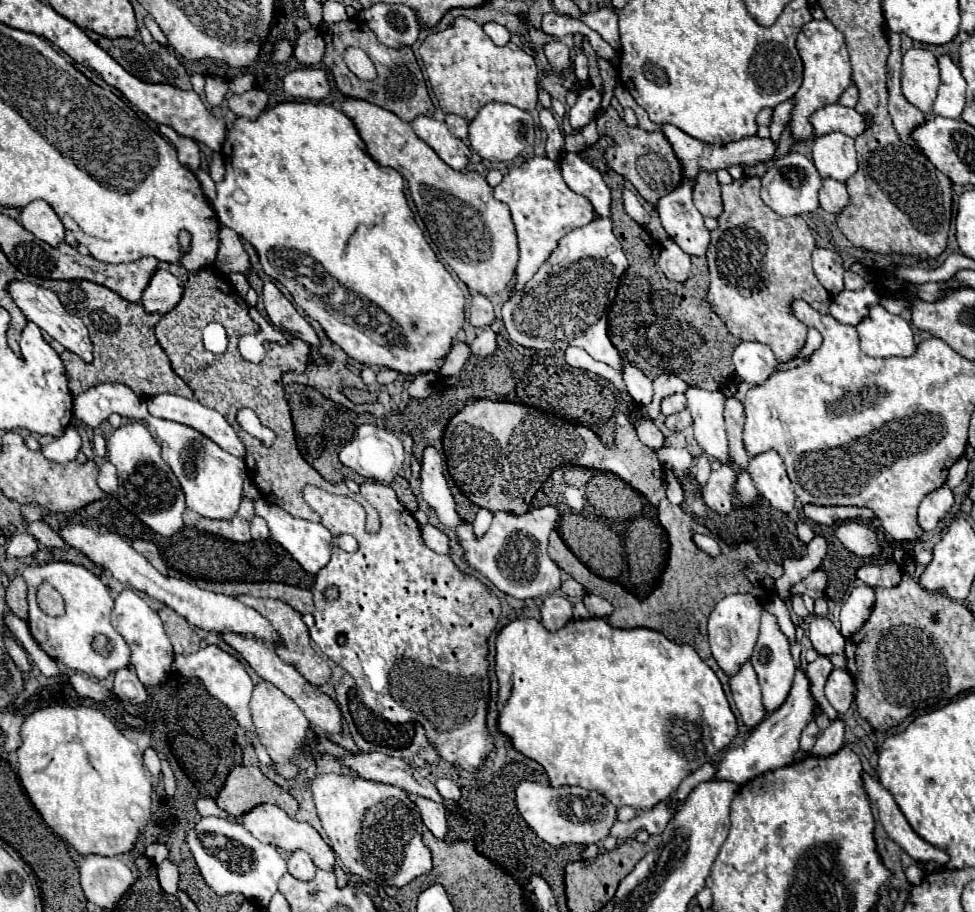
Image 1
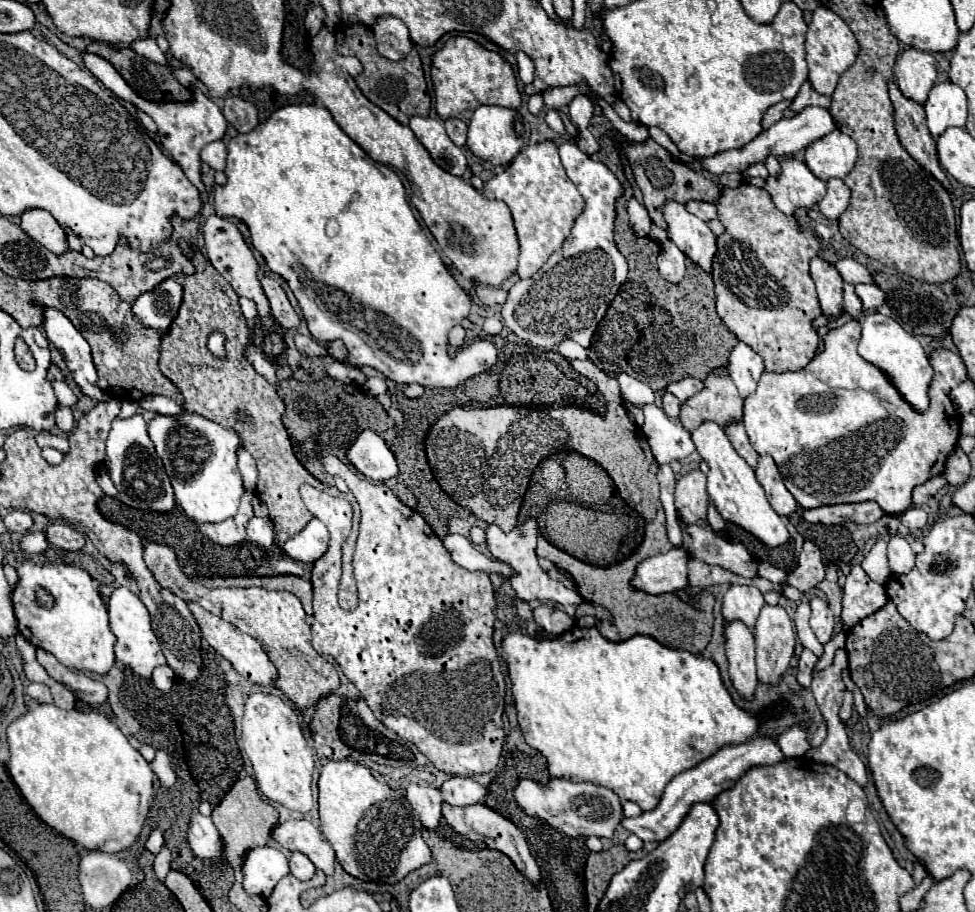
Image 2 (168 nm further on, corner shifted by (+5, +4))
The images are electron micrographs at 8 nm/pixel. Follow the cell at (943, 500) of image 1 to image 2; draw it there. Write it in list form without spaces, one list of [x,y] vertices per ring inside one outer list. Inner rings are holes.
[[[910,507],[910,509],[906,509],[906,511],[900,515],[900,521],[902,521],[904,527],[908,527],[910,531],[916,533],[916,531],[922,531],[922,529],[926,527],[928,515],[926,515],[926,511],[920,509],[920,507]]]

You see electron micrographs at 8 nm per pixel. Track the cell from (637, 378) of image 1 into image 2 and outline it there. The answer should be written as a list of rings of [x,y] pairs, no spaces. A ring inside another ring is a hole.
[[[644,405],[642,411],[642,431],[658,465],[666,465],[676,459],[686,459],[690,453],[694,453],[696,447],[688,429],[666,417],[666,413],[656,405]]]

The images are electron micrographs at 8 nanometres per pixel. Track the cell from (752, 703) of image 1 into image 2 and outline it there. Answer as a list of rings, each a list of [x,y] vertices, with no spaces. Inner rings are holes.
[[[728,621],[724,625],[724,643],[734,687],[742,697],[752,699],[758,683],[754,663],[754,633],[742,621]]]

